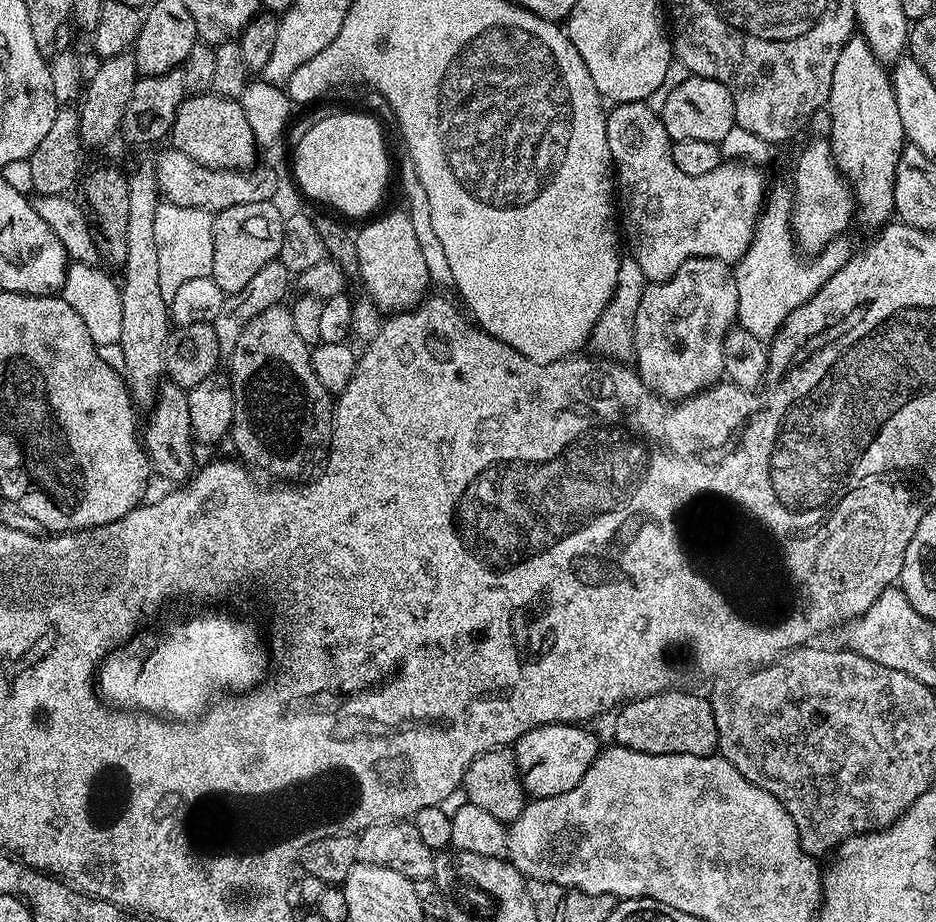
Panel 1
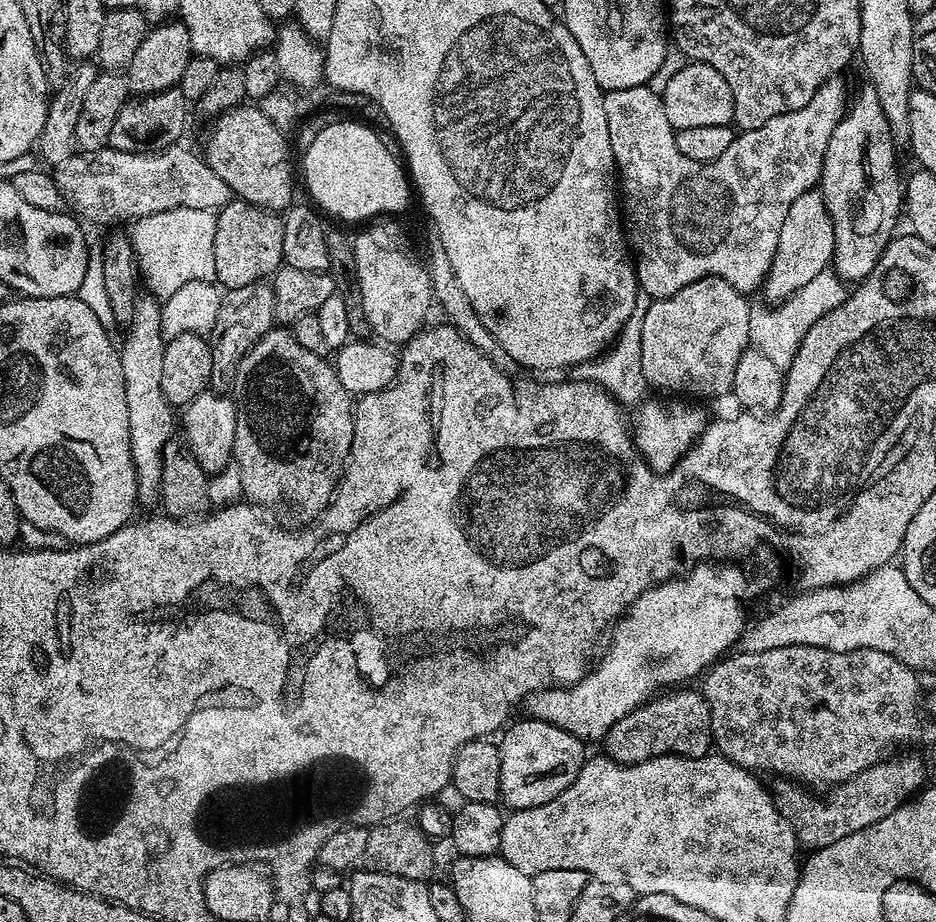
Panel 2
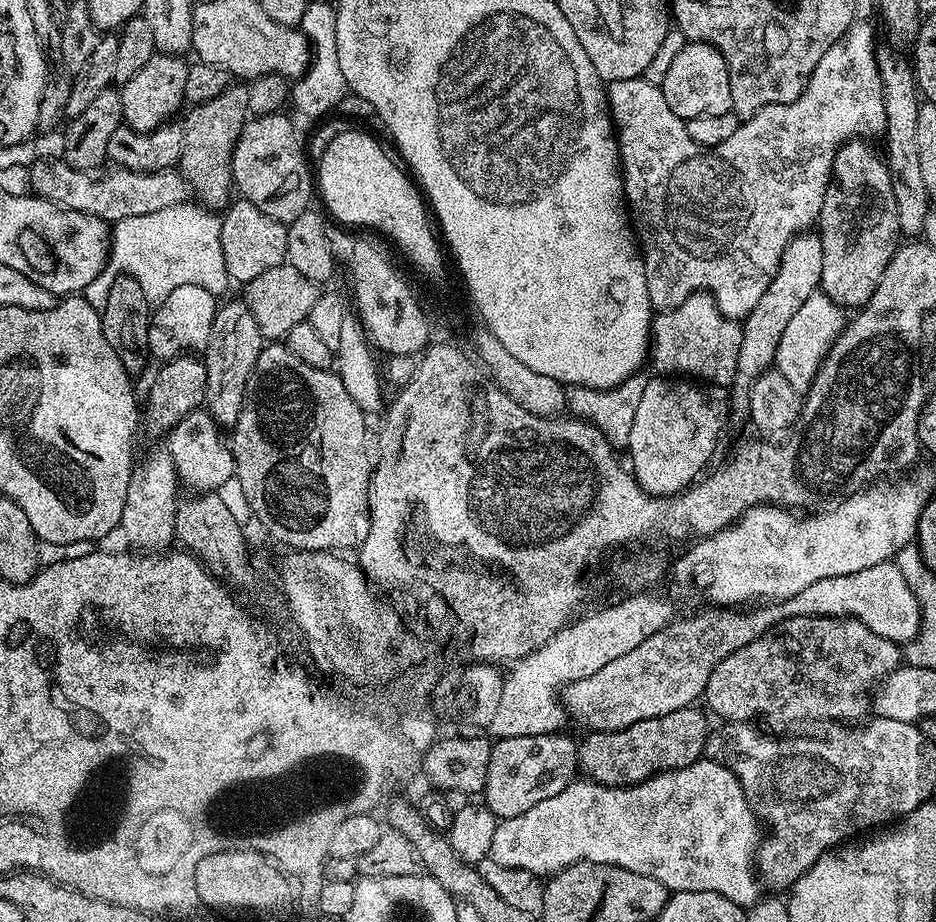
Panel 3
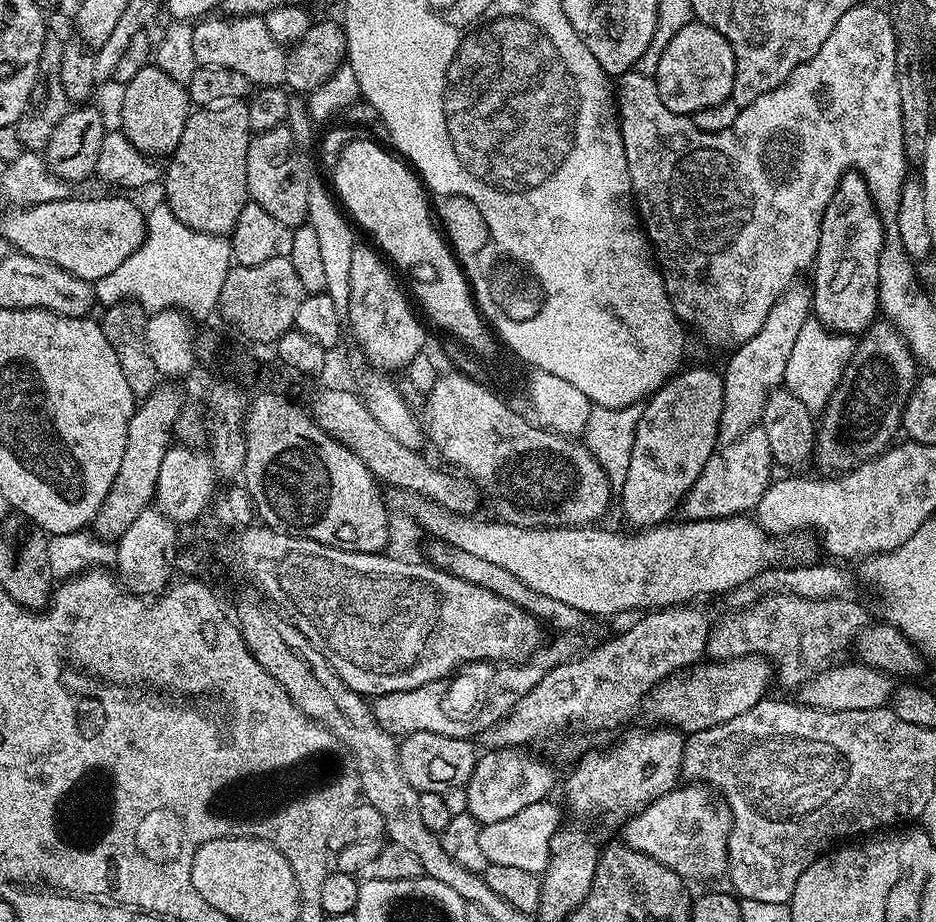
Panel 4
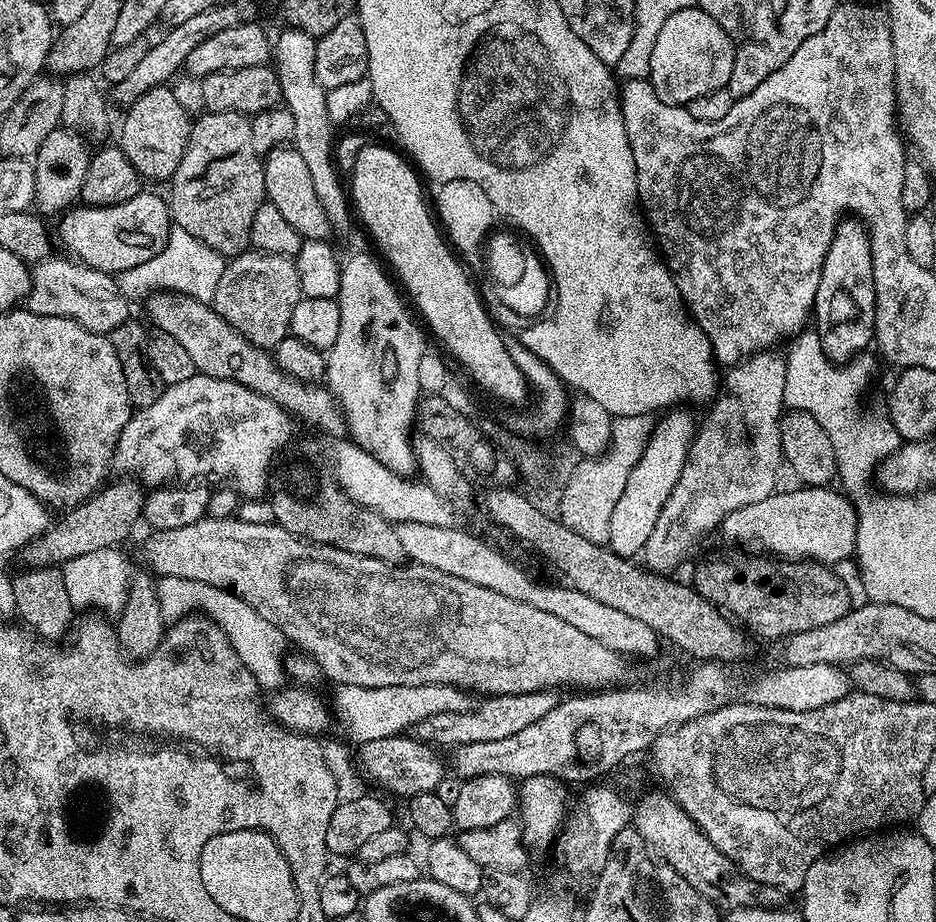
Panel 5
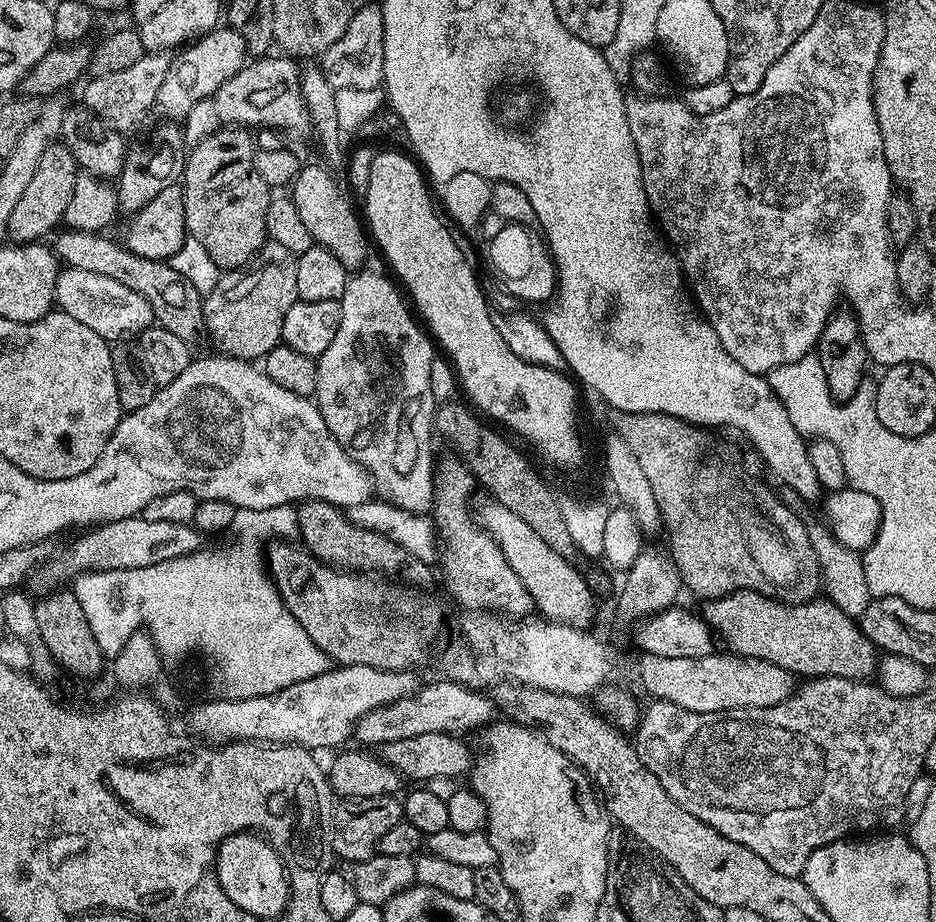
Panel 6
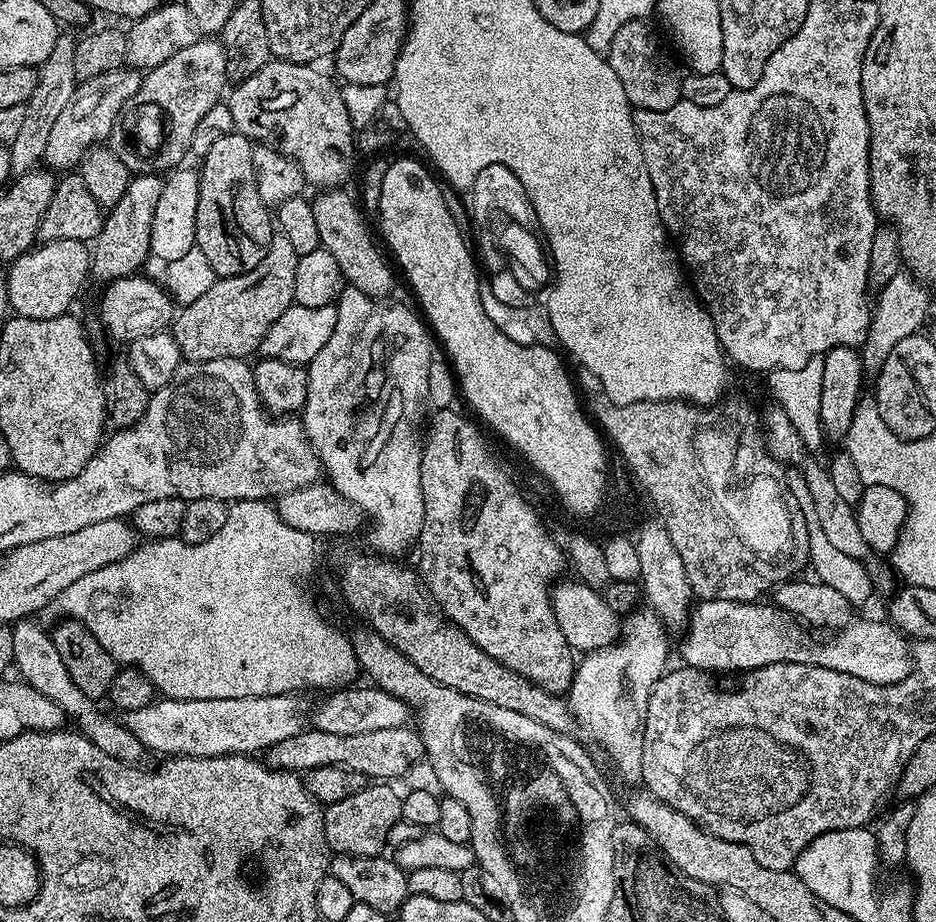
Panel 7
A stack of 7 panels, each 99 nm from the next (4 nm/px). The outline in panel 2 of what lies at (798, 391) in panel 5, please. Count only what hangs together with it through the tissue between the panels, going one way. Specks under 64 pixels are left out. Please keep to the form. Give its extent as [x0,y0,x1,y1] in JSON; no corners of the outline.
[748,270,845,370]

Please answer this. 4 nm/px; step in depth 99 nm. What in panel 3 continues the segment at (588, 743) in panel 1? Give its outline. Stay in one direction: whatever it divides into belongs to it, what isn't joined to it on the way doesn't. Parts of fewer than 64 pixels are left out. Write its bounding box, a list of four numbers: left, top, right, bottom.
[482,732,578,820]

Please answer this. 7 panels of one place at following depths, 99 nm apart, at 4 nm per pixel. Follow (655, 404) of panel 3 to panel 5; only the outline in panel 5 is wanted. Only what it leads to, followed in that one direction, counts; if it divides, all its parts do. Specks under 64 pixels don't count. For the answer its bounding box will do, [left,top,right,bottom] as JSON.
[607,406,698,558]

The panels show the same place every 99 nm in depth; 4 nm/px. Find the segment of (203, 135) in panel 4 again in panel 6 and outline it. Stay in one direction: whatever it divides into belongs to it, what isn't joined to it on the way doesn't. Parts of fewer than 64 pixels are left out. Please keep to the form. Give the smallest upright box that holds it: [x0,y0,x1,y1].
[182,126,270,270]

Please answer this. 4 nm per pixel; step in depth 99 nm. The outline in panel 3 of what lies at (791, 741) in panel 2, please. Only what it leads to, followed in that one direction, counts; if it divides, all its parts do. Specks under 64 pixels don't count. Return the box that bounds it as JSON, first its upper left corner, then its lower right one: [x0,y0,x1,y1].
[703,616,901,728]

